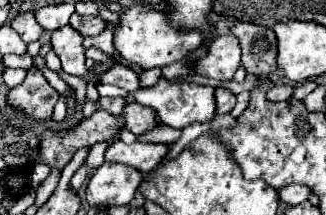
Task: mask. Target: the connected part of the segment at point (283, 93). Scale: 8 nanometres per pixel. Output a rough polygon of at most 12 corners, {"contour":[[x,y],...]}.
{"contour":[[275,84],[267,92],[269,102],[285,102],[291,98],[293,86]]}

